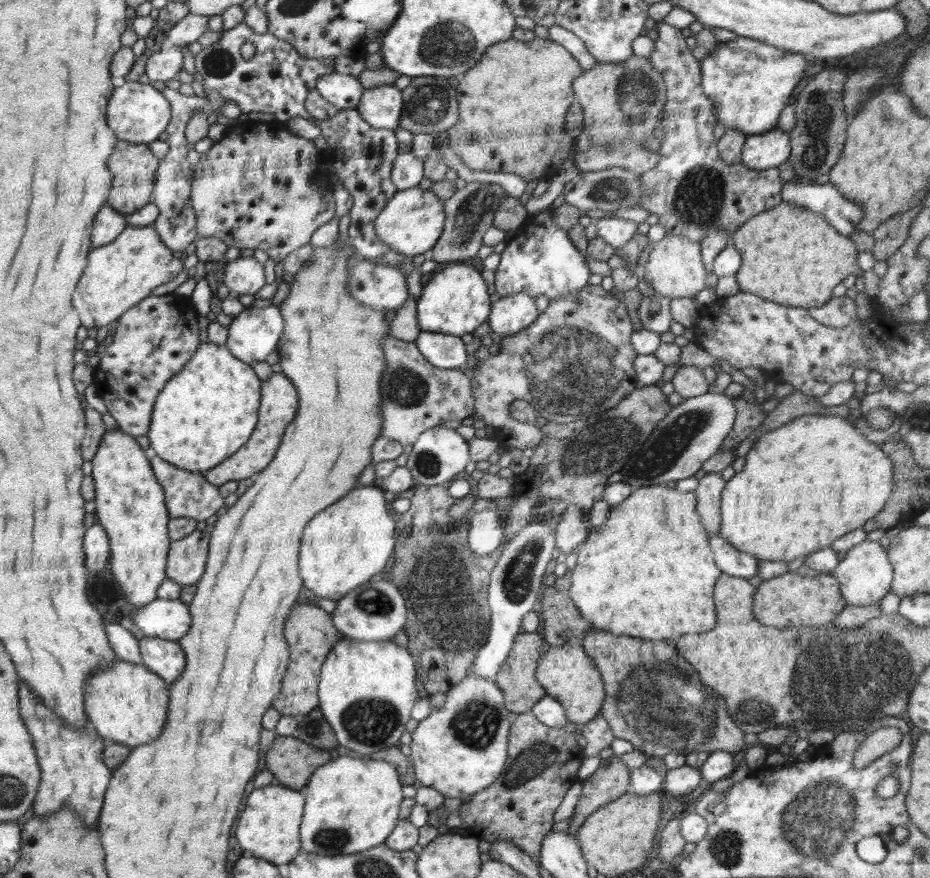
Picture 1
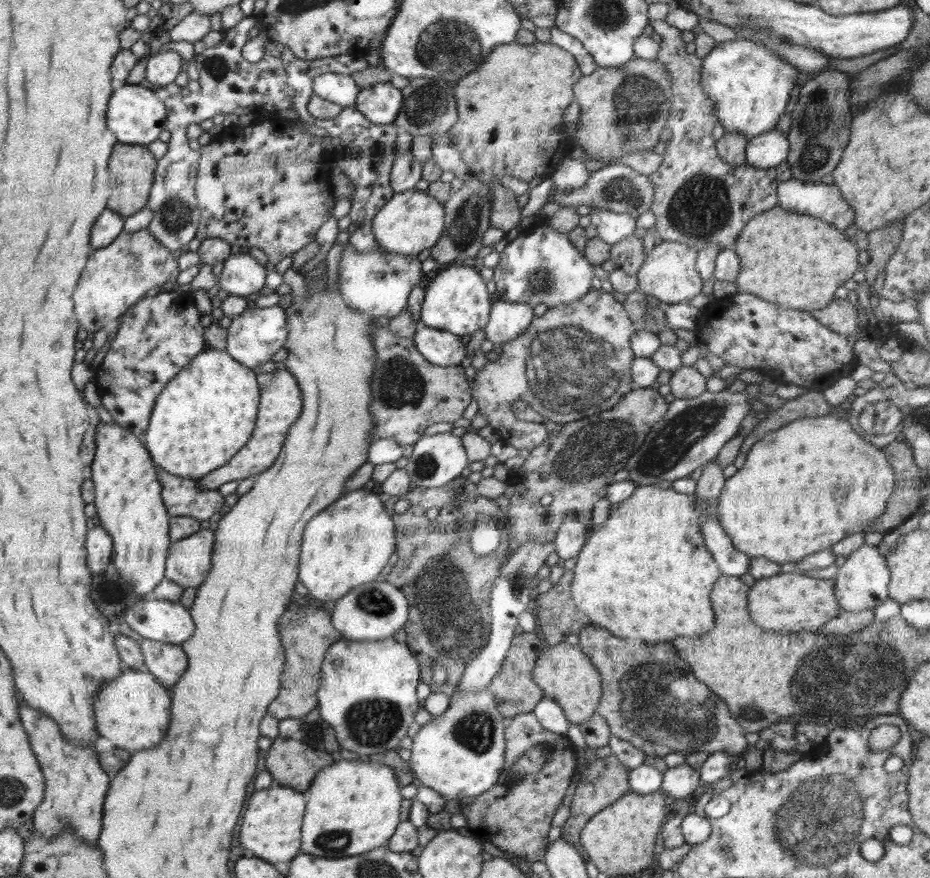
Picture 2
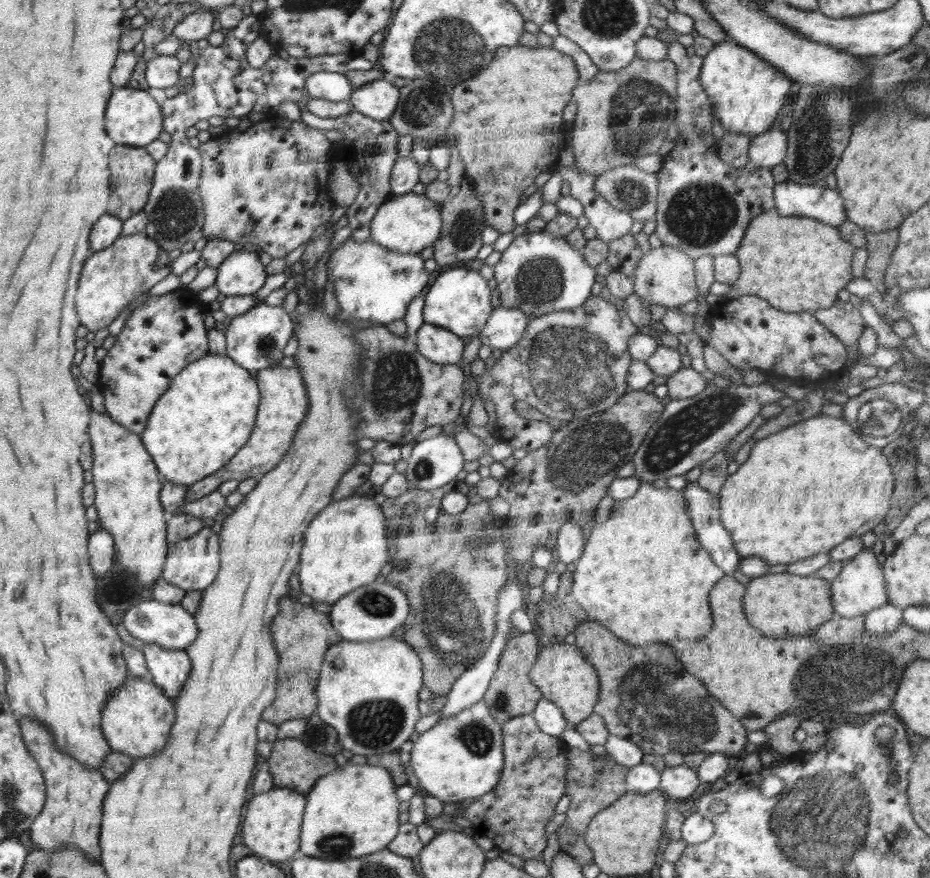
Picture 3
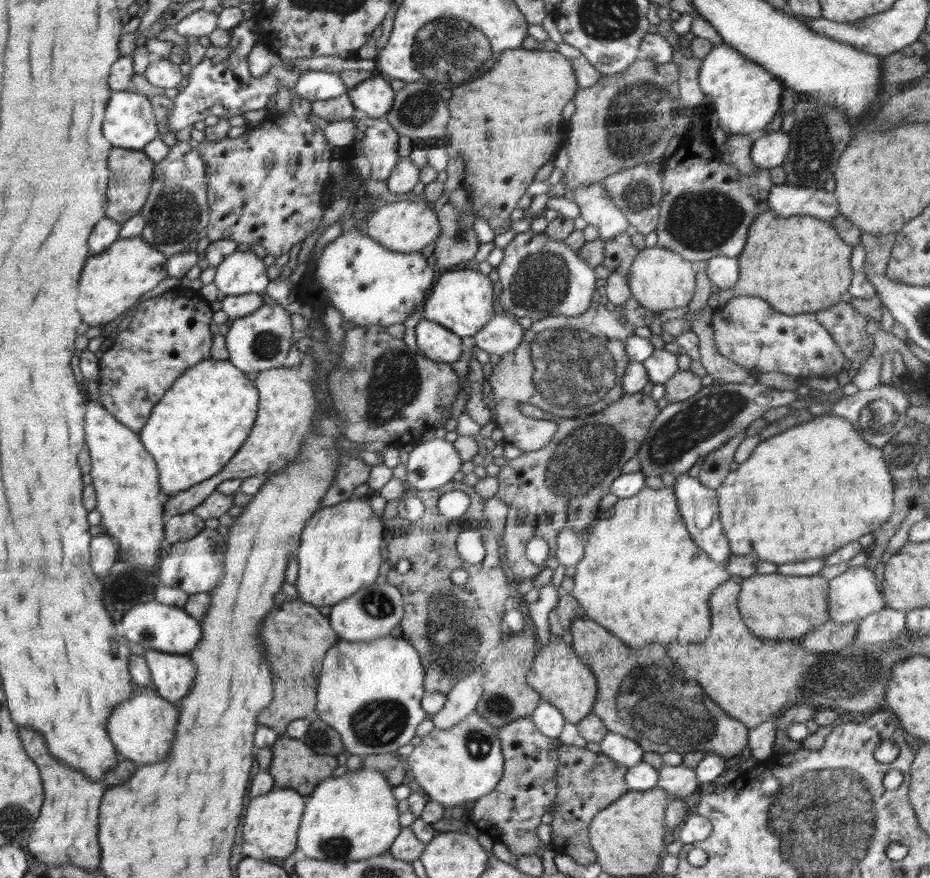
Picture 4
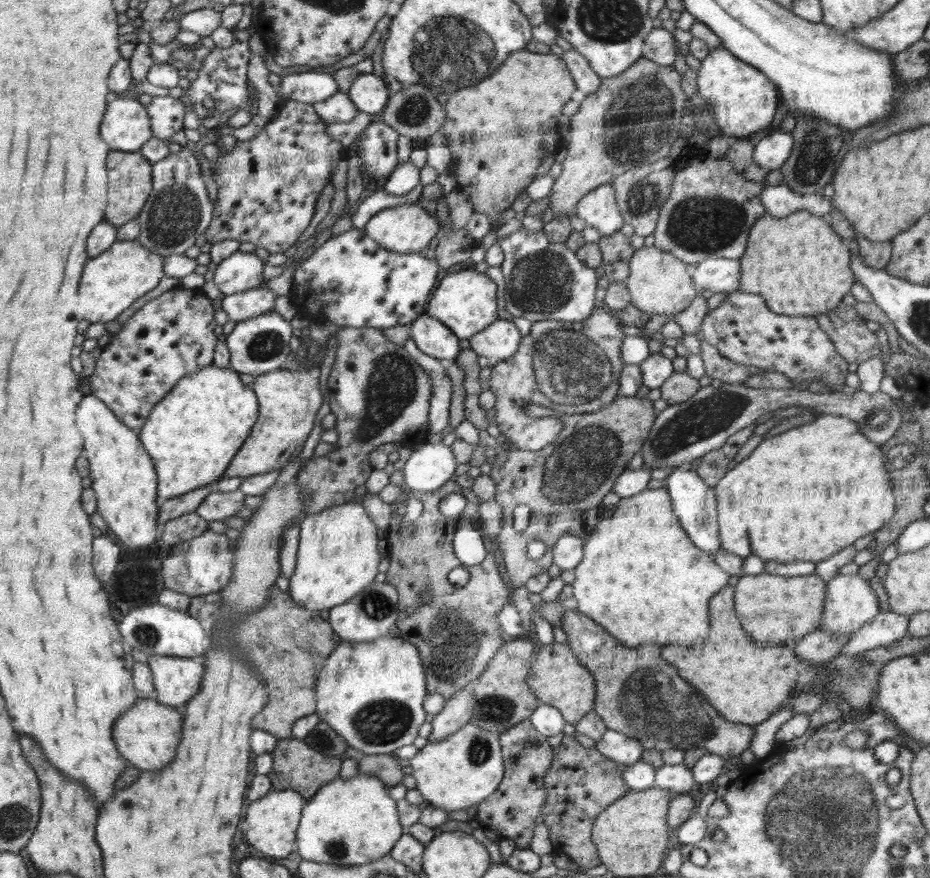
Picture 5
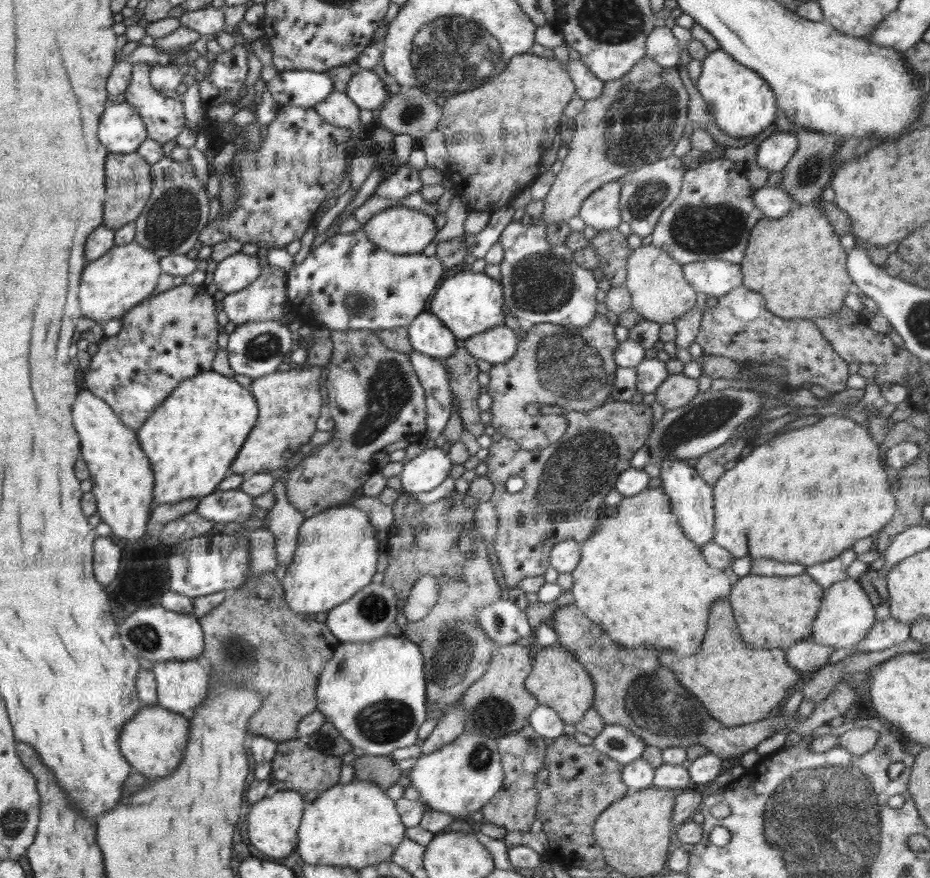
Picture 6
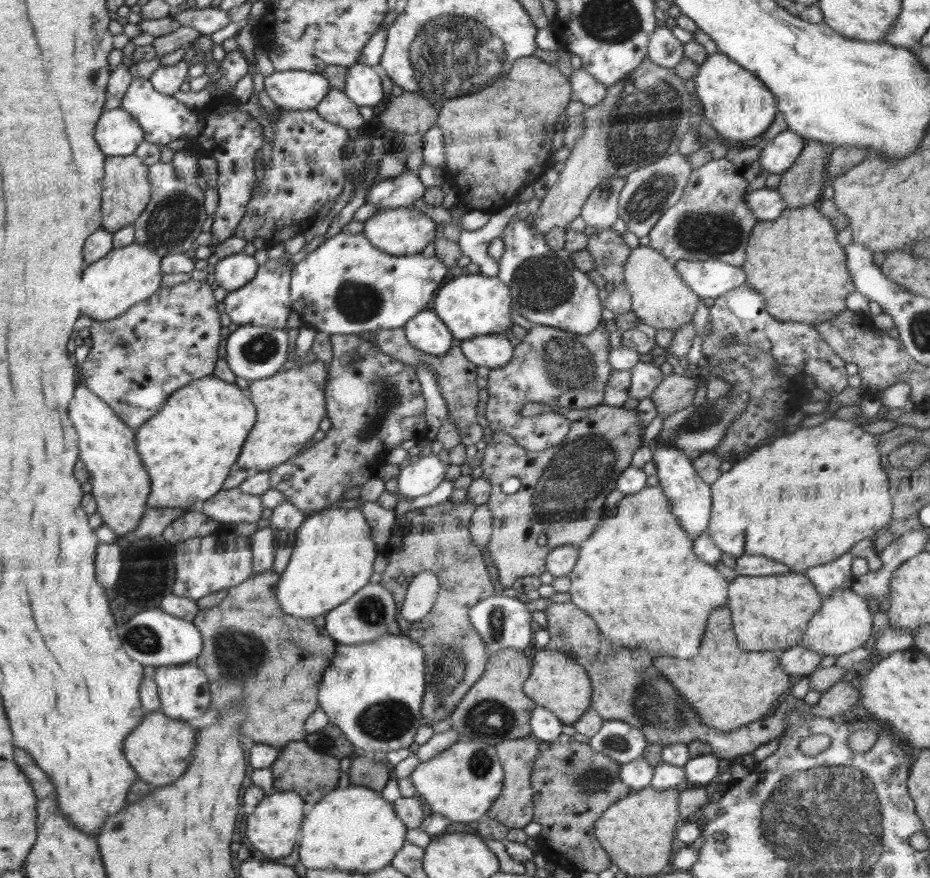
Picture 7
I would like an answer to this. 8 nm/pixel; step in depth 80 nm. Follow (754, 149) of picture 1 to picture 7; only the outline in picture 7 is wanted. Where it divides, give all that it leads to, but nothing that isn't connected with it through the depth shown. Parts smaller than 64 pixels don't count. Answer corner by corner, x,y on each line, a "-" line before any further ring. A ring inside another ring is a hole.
788,128
767,142
760,153
760,164
771,174
782,174
796,162
804,145
804,139

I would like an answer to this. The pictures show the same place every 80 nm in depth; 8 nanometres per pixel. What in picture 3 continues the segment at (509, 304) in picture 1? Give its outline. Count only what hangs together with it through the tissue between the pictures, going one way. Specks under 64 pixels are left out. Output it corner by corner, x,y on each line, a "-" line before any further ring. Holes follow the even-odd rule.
500,306
493,309
479,333
480,342
501,352
514,347
528,326
526,318
527,314
517,308

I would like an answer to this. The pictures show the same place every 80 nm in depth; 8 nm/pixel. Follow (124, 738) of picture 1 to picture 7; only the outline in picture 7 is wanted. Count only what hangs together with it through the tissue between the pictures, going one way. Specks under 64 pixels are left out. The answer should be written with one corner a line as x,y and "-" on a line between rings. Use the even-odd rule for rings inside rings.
162,710
148,712
143,721
127,736
123,742
124,750
128,750
128,762
136,768
140,780
166,786
176,782
187,772
191,765
195,744
198,740
198,730
184,720
170,718

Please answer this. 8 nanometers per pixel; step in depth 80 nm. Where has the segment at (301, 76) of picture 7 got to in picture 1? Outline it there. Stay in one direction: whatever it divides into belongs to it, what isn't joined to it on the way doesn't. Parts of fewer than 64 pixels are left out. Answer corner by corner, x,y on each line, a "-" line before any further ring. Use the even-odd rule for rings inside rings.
332,73
318,78
315,89
322,98
342,109
354,109
365,90
357,77

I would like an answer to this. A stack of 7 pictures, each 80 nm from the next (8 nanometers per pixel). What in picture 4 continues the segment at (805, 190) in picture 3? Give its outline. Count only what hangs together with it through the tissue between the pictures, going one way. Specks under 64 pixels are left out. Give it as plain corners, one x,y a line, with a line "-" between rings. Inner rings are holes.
788,183
774,185
767,201
769,210
783,218
808,215
830,222
840,215
836,195
820,187
798,188

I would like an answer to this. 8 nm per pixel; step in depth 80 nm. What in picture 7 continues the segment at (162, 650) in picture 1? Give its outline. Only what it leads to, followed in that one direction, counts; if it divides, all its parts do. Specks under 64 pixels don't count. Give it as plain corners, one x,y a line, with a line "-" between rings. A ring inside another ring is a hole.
195,662
183,665
158,666
154,674
154,682
158,687
161,710
170,718
190,720
202,716
212,702
210,685
206,673

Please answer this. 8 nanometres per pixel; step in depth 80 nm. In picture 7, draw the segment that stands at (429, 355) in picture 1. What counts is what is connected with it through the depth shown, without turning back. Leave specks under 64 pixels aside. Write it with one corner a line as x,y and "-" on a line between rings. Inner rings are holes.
430,309
423,310
403,326
406,339
421,353
434,355
448,354
454,338
440,317

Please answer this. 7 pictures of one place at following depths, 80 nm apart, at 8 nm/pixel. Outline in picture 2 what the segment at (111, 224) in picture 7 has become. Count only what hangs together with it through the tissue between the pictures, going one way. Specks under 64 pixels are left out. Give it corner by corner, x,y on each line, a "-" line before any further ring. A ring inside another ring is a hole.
116,145
116,154
112,155
112,210
124,218
136,214
147,206
150,200
152,180
155,180
156,158
147,149
147,145

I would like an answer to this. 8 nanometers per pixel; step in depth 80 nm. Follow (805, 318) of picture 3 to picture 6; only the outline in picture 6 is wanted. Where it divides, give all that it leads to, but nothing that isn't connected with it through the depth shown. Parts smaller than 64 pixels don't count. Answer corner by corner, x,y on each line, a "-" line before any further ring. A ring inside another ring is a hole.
744,285
736,287
724,296
718,297
718,303
712,308
707,308
701,320
701,327
695,342
702,348
703,354
724,356
736,362
751,362
755,366
772,365
782,366
788,371
786,384
792,389
801,388
803,384
818,384
824,387
830,395
843,392
847,387
846,381
850,376
849,364
836,353
818,327
811,320
805,318
780,318
766,308
765,298
756,291

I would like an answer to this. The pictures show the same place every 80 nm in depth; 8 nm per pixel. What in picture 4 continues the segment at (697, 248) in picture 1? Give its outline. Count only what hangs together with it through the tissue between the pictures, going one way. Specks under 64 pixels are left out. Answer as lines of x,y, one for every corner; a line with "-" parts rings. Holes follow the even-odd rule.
662,246
646,247
639,251
630,267
628,282
631,296
640,306
653,313
687,306
695,295
695,272
692,271
692,263
684,260
677,252

